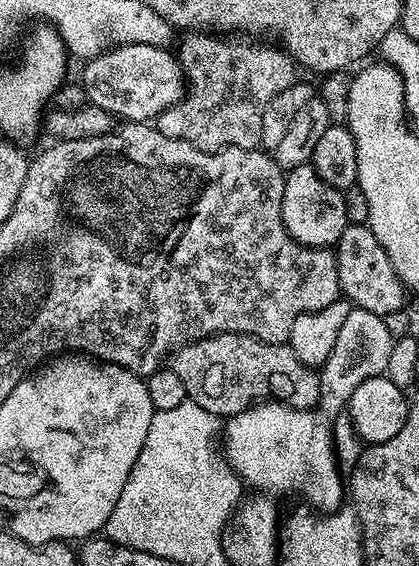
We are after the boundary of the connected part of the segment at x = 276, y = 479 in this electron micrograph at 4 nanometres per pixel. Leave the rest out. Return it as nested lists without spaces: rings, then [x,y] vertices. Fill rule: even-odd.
[[[353,307],[337,335],[336,346],[330,352],[329,359],[318,370],[319,403],[316,408],[294,409],[268,399],[226,418],[221,429],[221,456],[230,463],[231,469],[244,486],[248,490],[256,489],[259,493],[268,493],[271,497],[279,497],[282,493],[308,493],[312,501],[310,504],[324,514],[333,513],[340,508],[345,501],[345,477],[344,474],[343,477],[339,474],[341,465],[335,451],[333,426],[340,420],[341,414],[346,410],[347,400],[353,395],[353,391],[357,391],[360,383],[386,372],[393,341],[383,317],[363,308]]]

